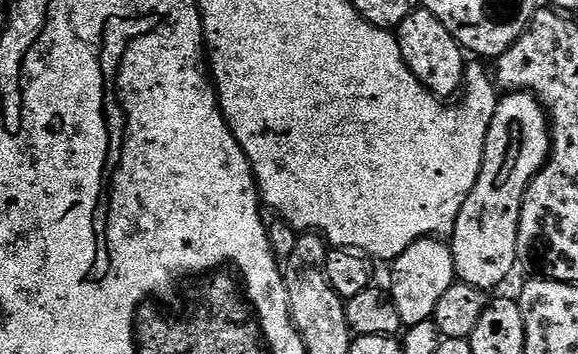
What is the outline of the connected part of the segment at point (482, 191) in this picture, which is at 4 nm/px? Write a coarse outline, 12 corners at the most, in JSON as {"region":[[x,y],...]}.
{"region":[[505,94],[450,236],[488,293],[518,258],[524,194],[551,150],[540,102]]}

